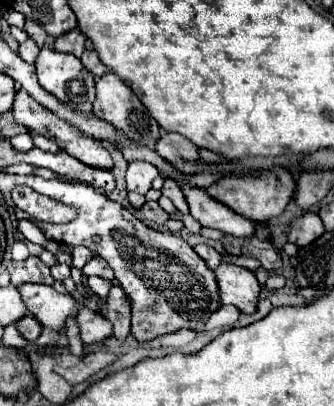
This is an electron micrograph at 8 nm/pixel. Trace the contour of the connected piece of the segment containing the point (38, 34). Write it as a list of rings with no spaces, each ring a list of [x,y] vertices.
[[[27,21],[27,23],[25,23],[25,31],[27,31],[27,35],[29,35],[39,47],[43,47],[43,43],[45,43],[45,39],[47,39],[47,33],[43,31],[43,27],[41,27],[39,23]]]

